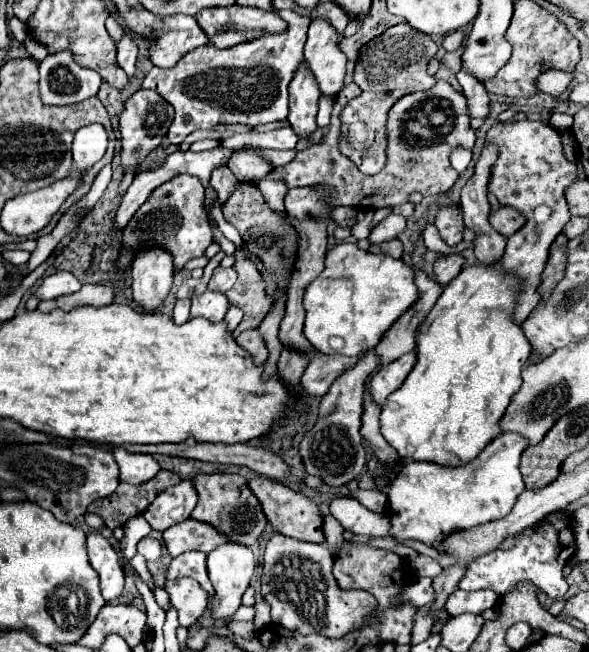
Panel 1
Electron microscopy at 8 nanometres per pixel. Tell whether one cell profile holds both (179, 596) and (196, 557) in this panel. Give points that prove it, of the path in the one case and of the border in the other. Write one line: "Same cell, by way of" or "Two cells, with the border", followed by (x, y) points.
Two cells, with the border (167, 580), (174, 580), (182, 577), (189, 577), (195, 579), (202, 586), (202, 589), (204, 589), (206, 593), (209, 593), (210, 597)

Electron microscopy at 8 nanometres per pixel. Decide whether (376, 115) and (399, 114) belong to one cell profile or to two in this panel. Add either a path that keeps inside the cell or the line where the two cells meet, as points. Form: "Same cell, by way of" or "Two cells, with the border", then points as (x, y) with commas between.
Two cells, with the border (386, 155), (385, 124), (387, 123), (387, 116), (392, 105), (398, 99), (404, 97), (404, 95), (418, 91), (427, 91), (429, 88)

